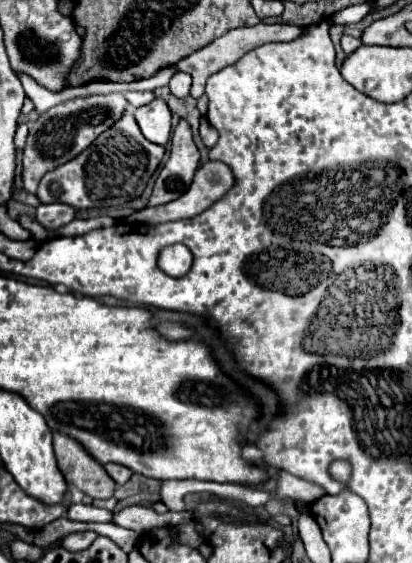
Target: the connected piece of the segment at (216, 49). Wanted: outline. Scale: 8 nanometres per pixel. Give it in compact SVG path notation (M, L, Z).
M258 23L254 27L240 27L240 29L232 29L230 33L218 37L216 41L212 41L210 45L198 49L196 53L192 53L190 57L178 61L174 67L178 71L186 71L186 73L176 73L172 79L170 79L170 91L176 95L176 97L188 97L188 91L190 91L190 85L192 85L192 97L198 99L200 95L204 95L204 87L206 87L206 79L214 73L218 73L220 69L232 65L234 61L238 61L244 53L252 51L254 47L260 47L264 43L272 43L272 41L294 41L298 37L304 35L304 27L298 27L298 25L284 25L284 23L276 23L276 25L268 25L268 23Z

